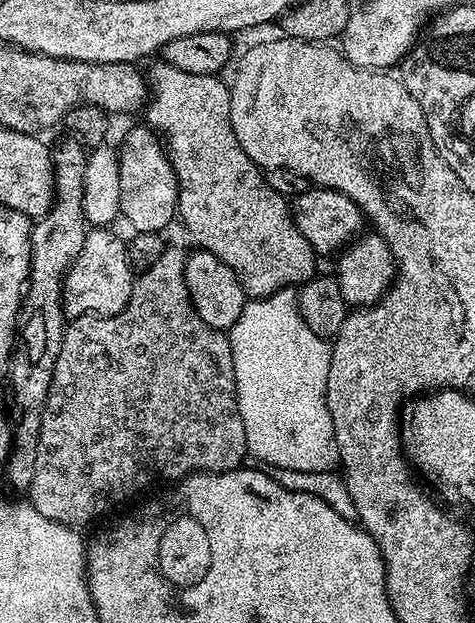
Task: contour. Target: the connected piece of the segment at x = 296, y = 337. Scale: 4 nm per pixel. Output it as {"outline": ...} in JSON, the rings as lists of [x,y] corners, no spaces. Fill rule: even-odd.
{"outline":[[[293,289],[278,290],[265,298],[247,301],[240,320],[228,331],[240,420],[244,420],[246,448],[251,459],[259,458],[267,467],[286,468],[292,473],[333,471],[339,465],[336,436],[326,403],[331,343],[316,336],[298,311],[298,295]]]}

